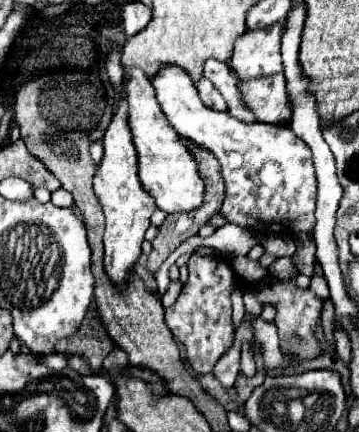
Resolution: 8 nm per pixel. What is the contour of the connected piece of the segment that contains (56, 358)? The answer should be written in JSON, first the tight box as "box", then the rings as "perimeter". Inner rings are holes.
{"box":[40,352,66,370],"perimeter":[[[54,352],[54,354],[50,354],[50,356],[40,356],[40,360],[42,360],[48,368],[52,368],[52,370],[62,370],[62,368],[66,366],[66,356],[60,354],[60,352]]]}

